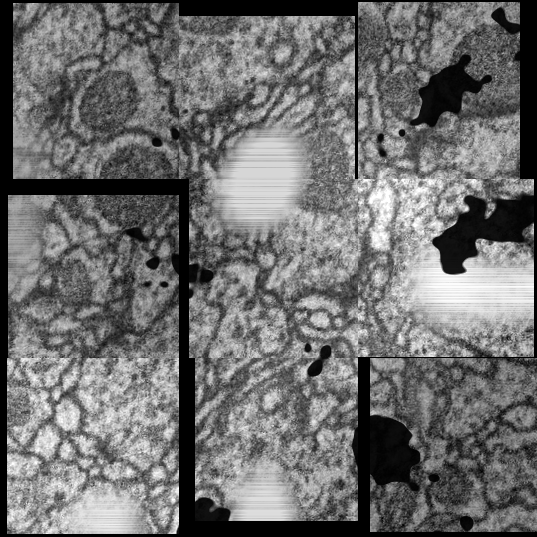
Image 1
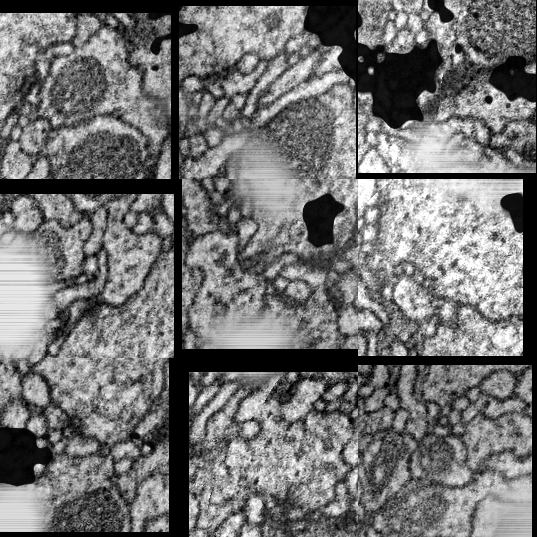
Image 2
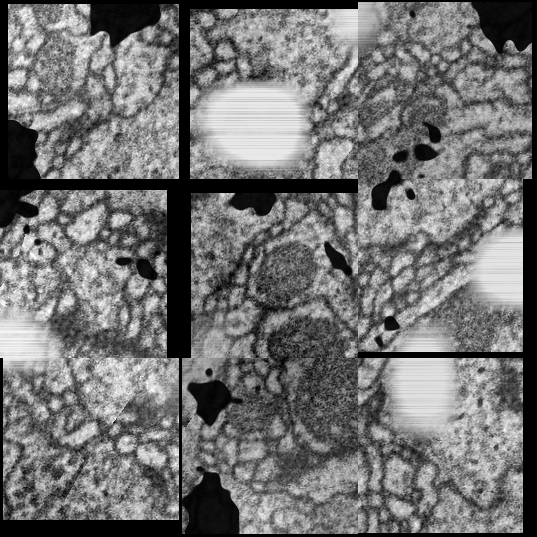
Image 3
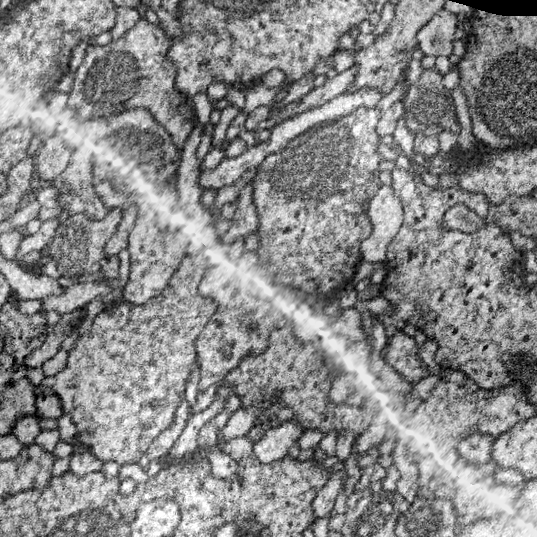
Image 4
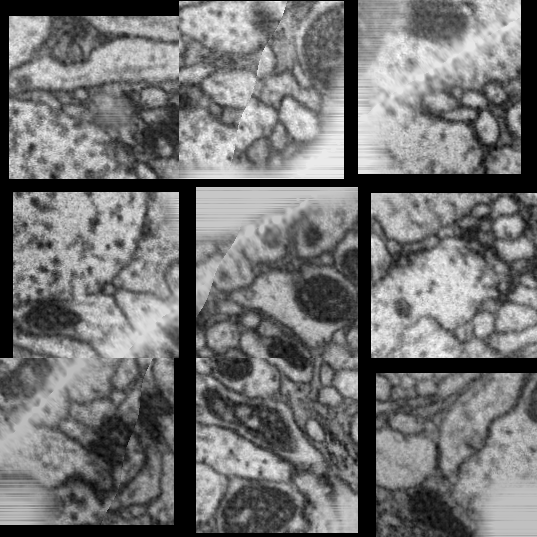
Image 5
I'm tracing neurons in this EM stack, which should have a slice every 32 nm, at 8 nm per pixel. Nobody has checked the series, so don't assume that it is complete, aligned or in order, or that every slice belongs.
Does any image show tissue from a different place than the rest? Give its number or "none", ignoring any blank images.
5

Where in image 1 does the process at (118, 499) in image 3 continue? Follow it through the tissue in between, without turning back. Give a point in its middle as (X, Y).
(305, 357)

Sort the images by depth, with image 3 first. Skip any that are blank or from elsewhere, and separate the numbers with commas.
3, 4, 2, 1

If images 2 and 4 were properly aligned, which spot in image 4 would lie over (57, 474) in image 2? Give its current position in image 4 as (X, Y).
(62, 489)

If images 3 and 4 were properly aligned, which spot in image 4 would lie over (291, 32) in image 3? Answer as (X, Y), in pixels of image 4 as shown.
(116, 392)

